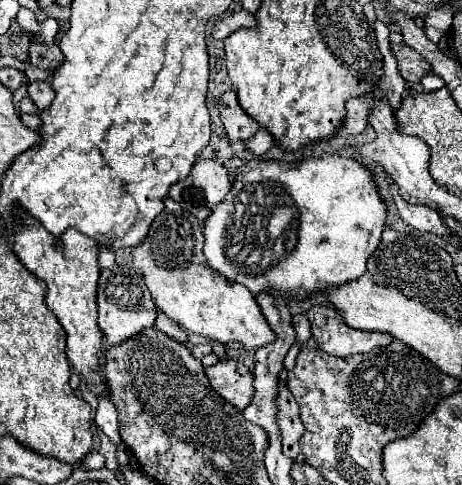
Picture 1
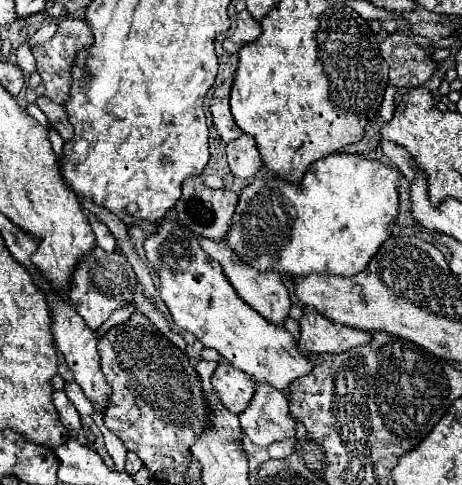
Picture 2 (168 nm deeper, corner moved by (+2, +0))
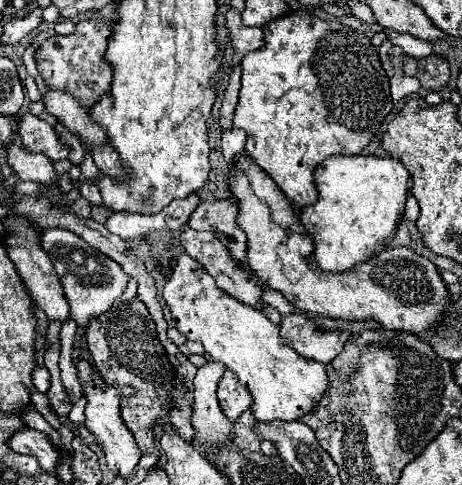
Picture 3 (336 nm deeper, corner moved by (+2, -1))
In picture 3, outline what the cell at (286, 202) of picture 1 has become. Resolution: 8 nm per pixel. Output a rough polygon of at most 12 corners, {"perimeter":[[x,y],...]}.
{"perimeter":[[330,155],[298,211],[310,261],[346,271],[382,253],[410,171],[394,157]]}

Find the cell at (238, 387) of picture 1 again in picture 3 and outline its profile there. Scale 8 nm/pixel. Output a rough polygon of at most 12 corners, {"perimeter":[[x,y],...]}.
{"perimeter":[[226,369],[218,403],[230,421],[252,405],[252,395]]}

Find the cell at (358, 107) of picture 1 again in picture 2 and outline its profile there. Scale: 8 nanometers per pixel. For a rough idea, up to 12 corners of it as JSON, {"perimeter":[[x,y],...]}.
{"perimeter":[[384,94],[382,106],[378,110],[384,122],[394,114],[394,96]]}

